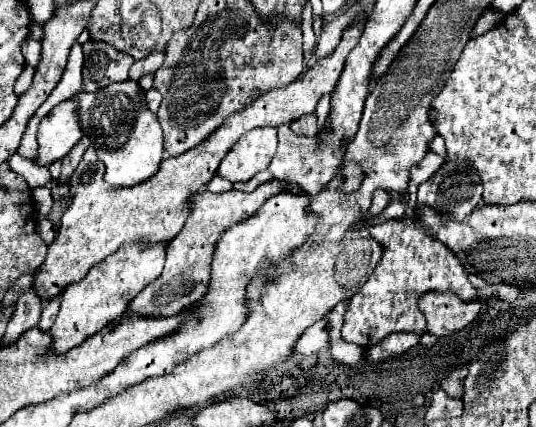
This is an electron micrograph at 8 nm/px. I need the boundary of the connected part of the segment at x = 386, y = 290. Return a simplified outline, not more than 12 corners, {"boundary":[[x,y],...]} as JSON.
{"boundary":[[368,227],[384,255],[350,299],[348,343],[426,333],[420,293],[478,299],[422,227]]}

